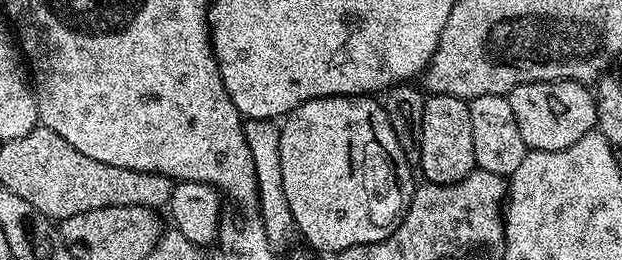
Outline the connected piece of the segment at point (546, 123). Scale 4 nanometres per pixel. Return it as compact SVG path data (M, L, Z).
M538 81L537 83L525 83L521 87L513 87L513 91L506 94L506 98L509 107L513 107L513 115L517 119L517 127L521 131L521 139L525 139L527 148L531 151L565 151L565 147L573 147L573 143L577 143L577 139L581 139L587 133L592 132L597 125L594 92L582 81Z

